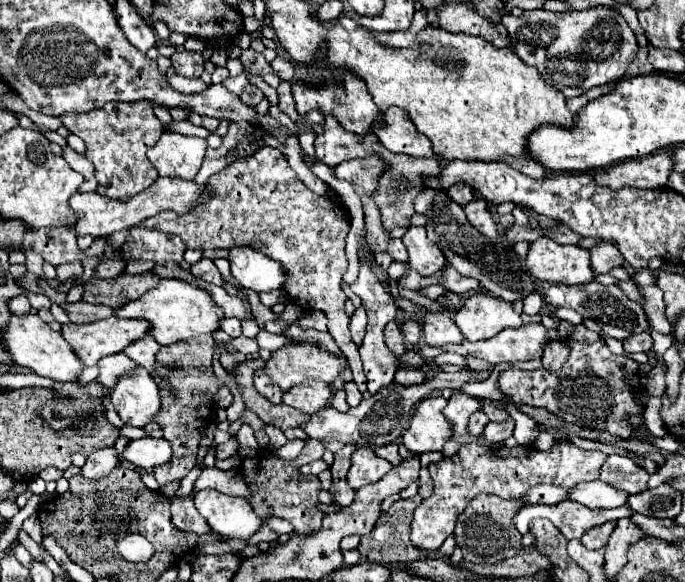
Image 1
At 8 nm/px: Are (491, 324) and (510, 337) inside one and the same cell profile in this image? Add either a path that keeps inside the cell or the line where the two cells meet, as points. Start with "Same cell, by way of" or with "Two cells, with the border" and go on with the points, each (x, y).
Two cells, with the border (464, 339), (471, 342), (488, 340), (500, 334), (505, 328), (520, 328), (524, 324)

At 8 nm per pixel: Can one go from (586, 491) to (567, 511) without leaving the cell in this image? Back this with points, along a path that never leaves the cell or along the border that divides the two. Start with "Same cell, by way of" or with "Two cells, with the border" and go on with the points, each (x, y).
Two cells, with the border (568, 499), (575, 502), (579, 502), (579, 504), (582, 504), (587, 508), (592, 508), (593, 510), (618, 508), (626, 505)

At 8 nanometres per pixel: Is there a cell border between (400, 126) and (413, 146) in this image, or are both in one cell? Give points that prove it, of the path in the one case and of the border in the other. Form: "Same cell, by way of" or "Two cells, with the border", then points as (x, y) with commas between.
Same cell, by way of (416, 144)

